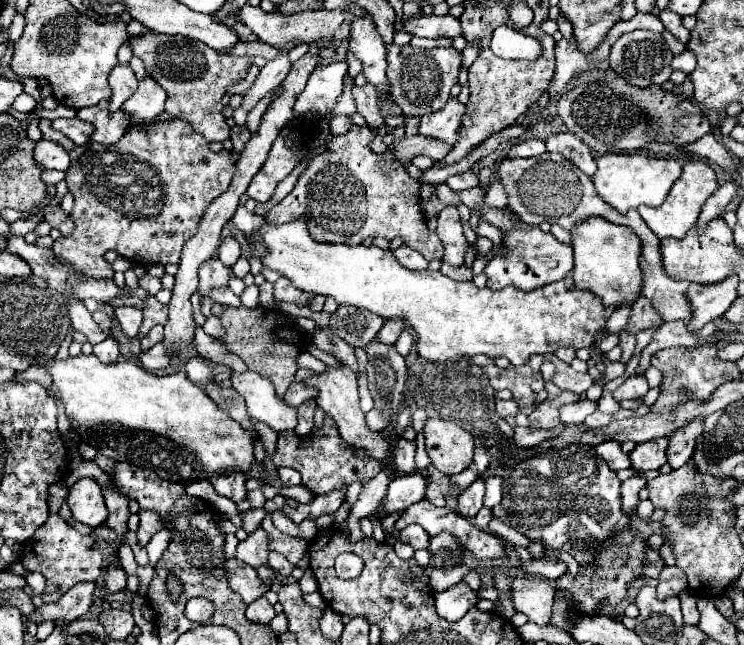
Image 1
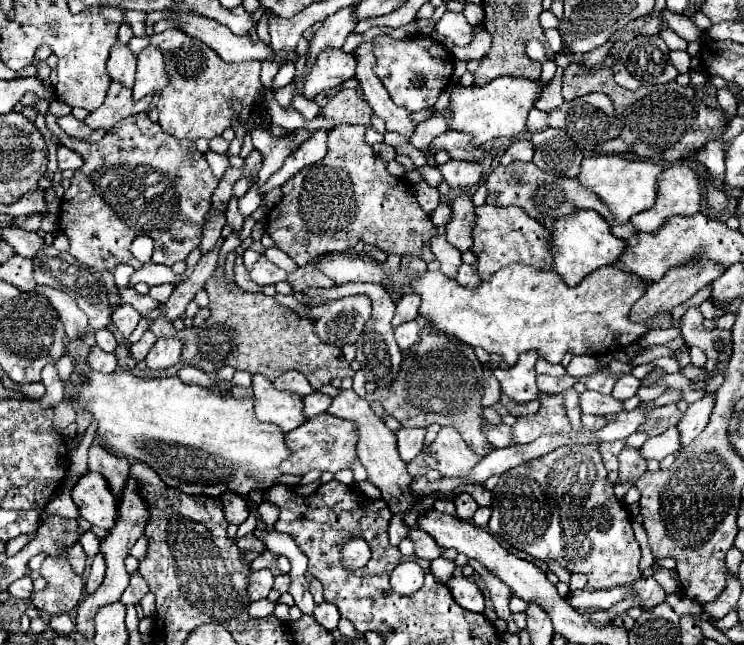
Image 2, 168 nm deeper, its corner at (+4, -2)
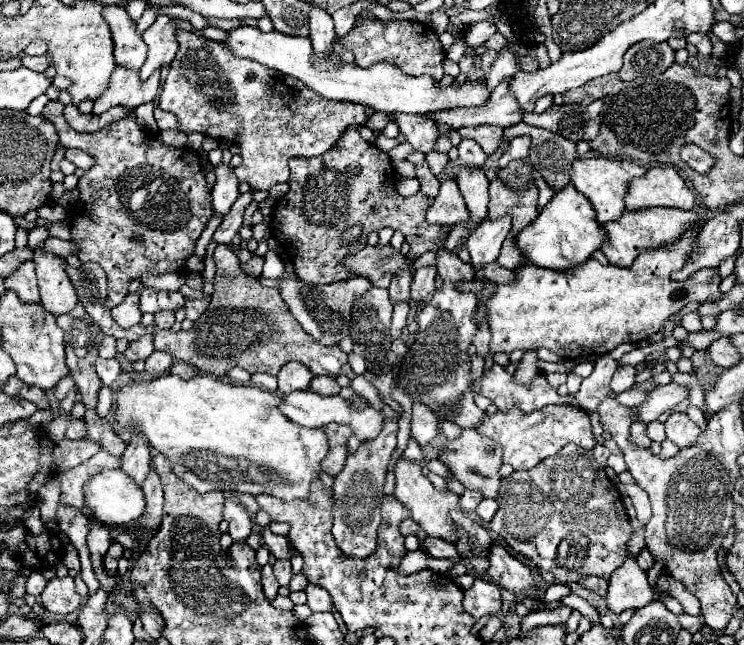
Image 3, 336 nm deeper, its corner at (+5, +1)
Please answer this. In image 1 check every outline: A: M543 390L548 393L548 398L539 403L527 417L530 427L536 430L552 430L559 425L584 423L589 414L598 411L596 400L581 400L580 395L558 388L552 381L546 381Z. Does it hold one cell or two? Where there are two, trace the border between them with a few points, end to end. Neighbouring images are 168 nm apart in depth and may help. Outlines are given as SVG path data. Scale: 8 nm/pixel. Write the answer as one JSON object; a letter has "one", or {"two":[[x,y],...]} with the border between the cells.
{"A":{"two":[[578,399],[563,404],[559,408],[559,420],[563,424]]}}

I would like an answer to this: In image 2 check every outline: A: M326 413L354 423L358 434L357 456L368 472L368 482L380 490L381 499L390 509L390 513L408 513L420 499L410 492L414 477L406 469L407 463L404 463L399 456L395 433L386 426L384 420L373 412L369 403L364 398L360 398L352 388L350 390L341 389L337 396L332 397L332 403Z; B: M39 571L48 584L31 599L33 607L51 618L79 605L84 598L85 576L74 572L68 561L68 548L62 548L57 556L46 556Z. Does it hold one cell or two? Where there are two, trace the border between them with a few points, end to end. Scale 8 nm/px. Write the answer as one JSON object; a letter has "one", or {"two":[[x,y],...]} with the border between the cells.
{"A":"one","B":"one"}

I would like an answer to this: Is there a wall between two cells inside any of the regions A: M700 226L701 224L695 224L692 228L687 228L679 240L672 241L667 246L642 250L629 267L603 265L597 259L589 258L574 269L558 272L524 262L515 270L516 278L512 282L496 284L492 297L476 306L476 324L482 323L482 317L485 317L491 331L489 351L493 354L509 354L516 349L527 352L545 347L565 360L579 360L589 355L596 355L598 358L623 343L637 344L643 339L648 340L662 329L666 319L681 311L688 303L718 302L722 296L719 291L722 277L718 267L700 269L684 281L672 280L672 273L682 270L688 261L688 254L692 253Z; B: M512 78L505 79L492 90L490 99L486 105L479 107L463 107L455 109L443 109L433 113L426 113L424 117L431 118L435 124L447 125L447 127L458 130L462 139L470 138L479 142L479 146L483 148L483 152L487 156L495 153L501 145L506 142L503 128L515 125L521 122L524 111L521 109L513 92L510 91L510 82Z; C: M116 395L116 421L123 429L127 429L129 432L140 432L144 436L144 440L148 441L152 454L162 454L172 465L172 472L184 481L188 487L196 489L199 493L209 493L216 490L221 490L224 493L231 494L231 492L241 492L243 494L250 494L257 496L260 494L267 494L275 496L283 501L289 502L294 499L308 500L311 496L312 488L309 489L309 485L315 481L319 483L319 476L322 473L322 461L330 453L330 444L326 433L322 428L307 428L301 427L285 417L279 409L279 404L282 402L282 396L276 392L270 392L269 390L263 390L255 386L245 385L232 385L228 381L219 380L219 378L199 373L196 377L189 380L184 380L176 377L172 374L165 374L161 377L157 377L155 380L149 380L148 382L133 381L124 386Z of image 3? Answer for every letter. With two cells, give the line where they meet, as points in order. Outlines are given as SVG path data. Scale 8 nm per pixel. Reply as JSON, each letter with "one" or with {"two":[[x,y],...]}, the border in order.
{"A":"one","B":{"two":[[502,128],[497,124],[481,124],[462,126],[458,130]]},"C":"one"}

